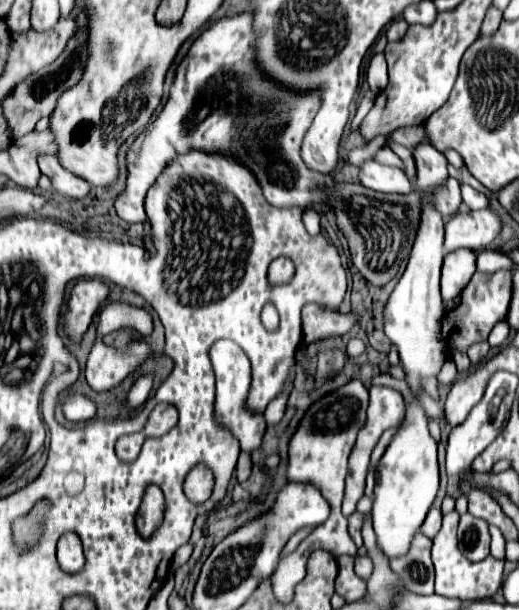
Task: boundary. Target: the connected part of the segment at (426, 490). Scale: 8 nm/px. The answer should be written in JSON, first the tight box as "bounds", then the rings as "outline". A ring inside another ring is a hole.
{"bounds":[373,404,439,558],"outline":[[[417,404],[407,406],[407,424],[395,434],[377,466],[375,498],[373,498],[373,528],[377,542],[389,558],[403,556],[409,550],[413,534],[421,528],[439,490],[437,442],[427,428],[427,416]]]}

